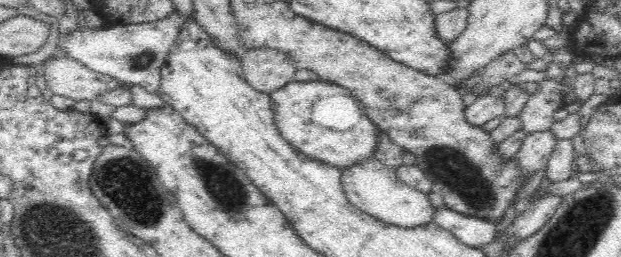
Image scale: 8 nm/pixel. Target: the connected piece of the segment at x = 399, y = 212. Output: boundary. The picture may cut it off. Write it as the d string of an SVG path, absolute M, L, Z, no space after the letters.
M375 156L340 171L344 193L356 209L396 227L422 227L432 222L435 208L428 199L428 194L402 183L397 178L396 171L390 170Z

